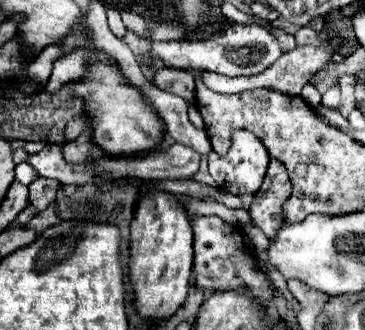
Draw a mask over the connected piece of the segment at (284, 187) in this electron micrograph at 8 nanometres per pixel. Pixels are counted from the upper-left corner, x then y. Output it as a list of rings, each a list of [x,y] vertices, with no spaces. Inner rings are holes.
[[[271,160],[267,176],[263,180],[263,186],[259,192],[255,192],[249,214],[255,226],[259,226],[269,238],[273,238],[283,224],[283,202],[291,194],[291,182],[287,176],[287,170],[279,160]]]

